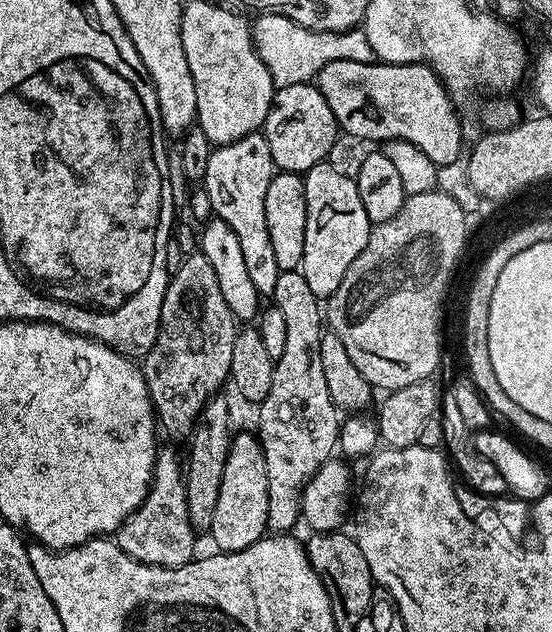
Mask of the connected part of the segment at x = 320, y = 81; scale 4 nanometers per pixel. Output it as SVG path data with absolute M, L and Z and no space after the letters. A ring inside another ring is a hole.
M330 62L322 66L315 86L334 110L337 127L364 140L410 141L438 166L454 162L462 153L462 126L453 97L427 64Z

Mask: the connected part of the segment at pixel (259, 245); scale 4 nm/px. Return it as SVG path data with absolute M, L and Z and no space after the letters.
M259 131L238 138L238 142L213 147L202 181L215 219L226 222L226 226L234 230L242 246L246 270L254 282L254 290L258 290L264 298L272 297L281 273L278 261L274 258L270 230L266 230L266 186L270 186L273 175L270 142L266 142L263 131Z

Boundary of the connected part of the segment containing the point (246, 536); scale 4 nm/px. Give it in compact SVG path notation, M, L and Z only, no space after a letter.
M237 431L232 438L226 471L222 474L222 490L214 510L210 539L222 552L246 550L254 542L263 540L268 532L268 475L264 448L255 435Z

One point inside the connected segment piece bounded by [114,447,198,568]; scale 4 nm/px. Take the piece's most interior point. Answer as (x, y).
(159, 533)

